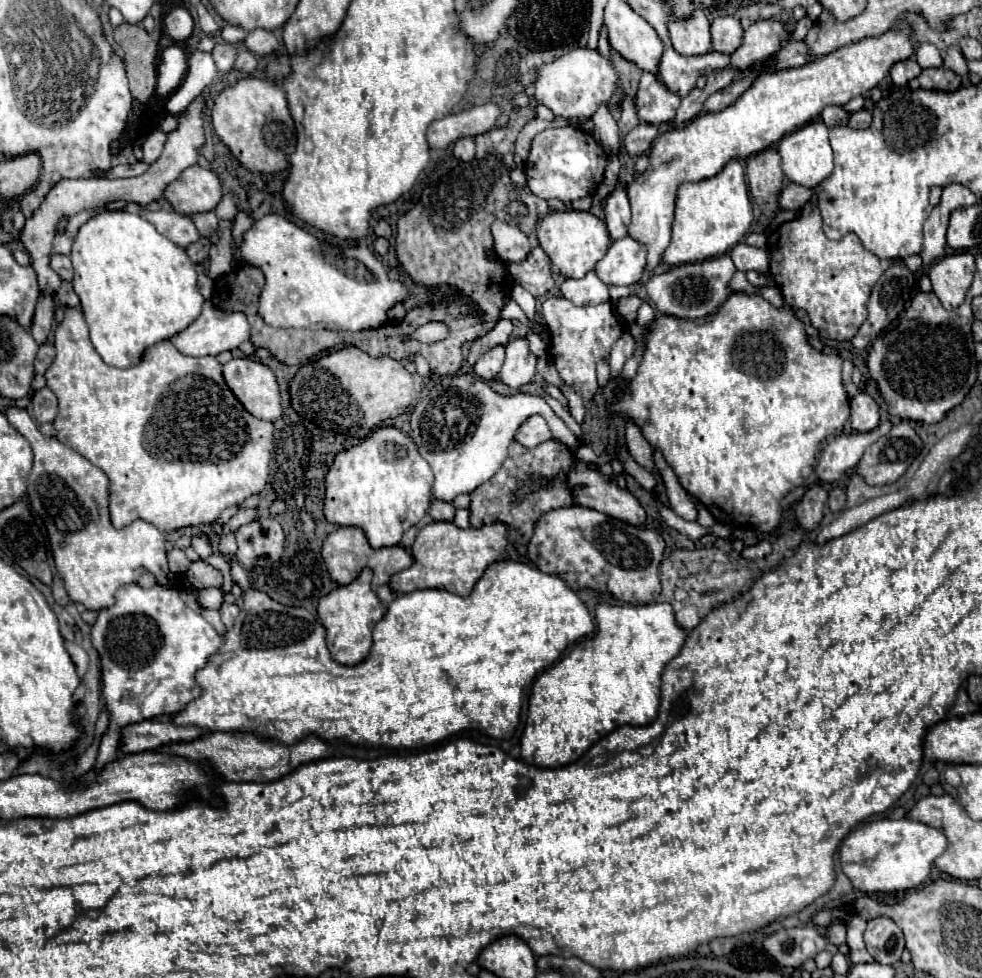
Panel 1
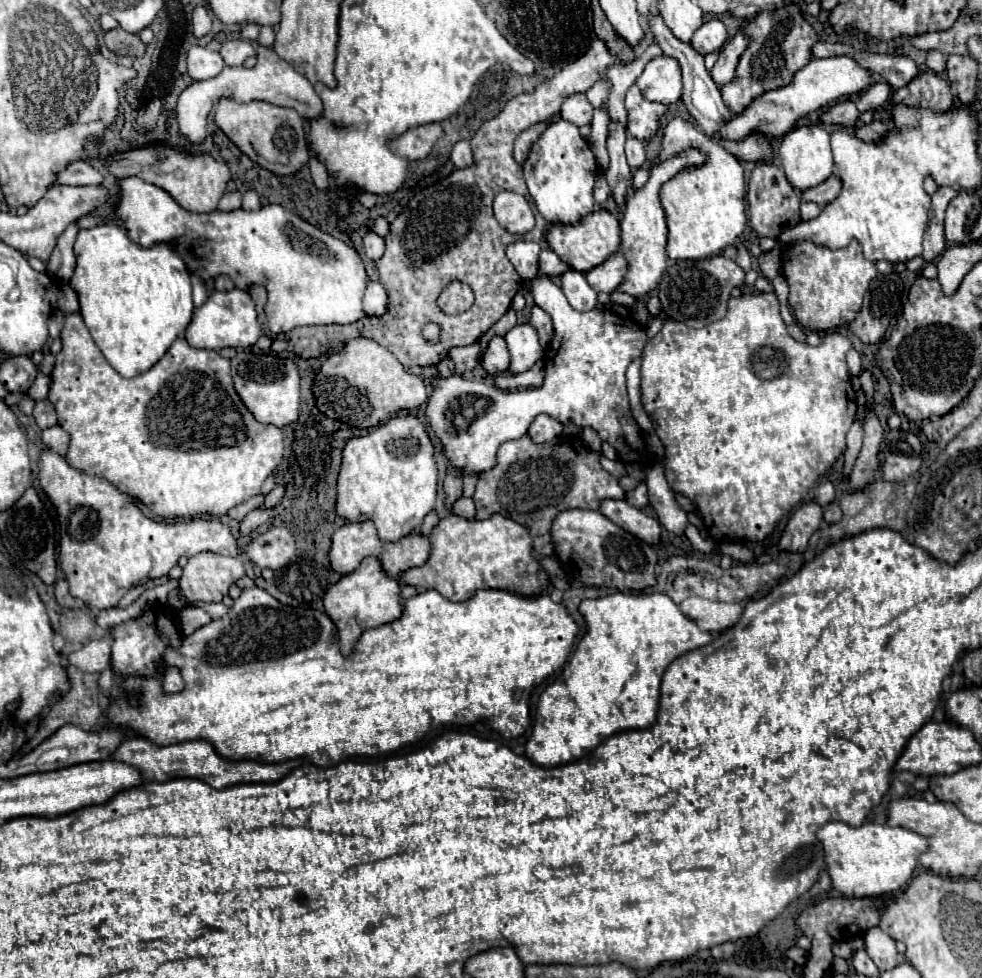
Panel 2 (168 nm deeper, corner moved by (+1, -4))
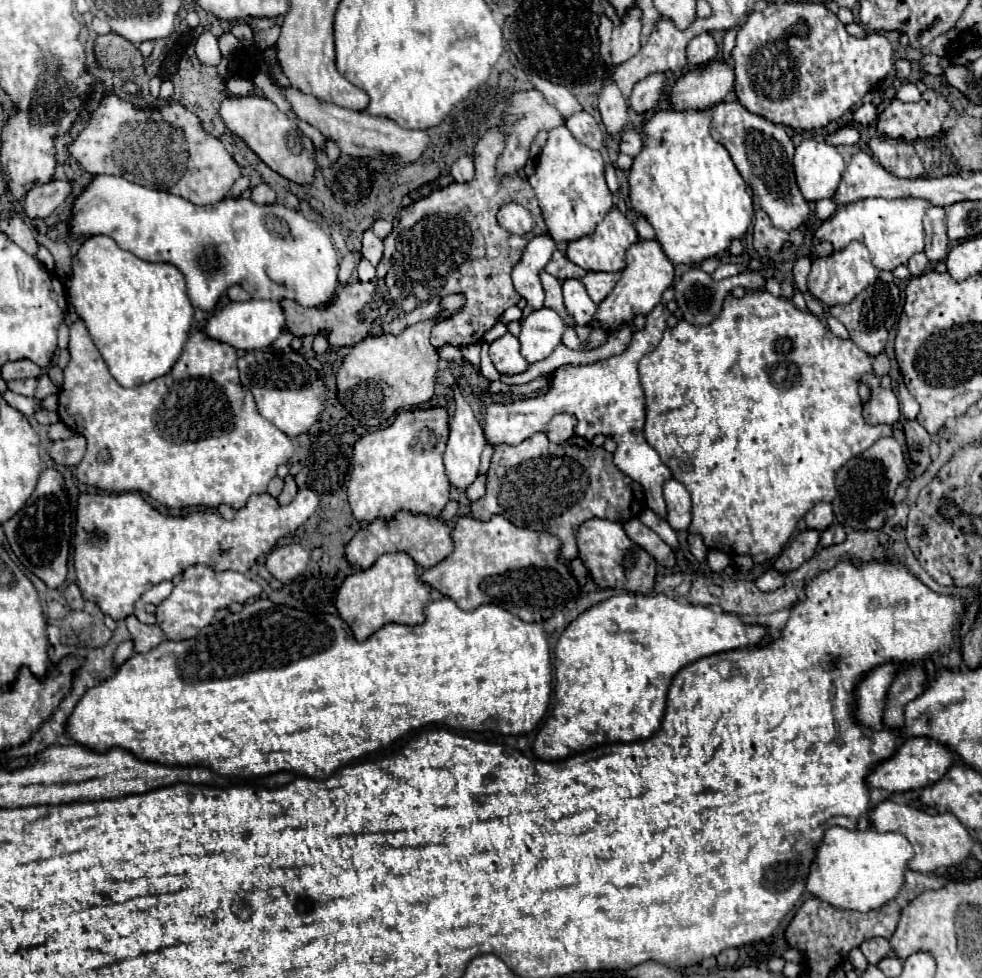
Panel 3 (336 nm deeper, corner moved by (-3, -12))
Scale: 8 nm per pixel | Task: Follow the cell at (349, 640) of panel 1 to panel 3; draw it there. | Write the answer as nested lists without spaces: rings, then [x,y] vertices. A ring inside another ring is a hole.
[[[396,552],[396,554],[382,554],[374,566],[370,566],[368,570],[360,570],[360,572],[354,572],[350,574],[338,594],[336,594],[336,608],[338,608],[338,614],[340,618],[352,628],[354,636],[358,642],[364,642],[370,634],[374,634],[376,630],[380,630],[382,626],[390,624],[390,622],[396,622],[396,624],[422,624],[424,622],[424,606],[430,598],[430,586],[422,584],[416,576],[416,564],[414,560],[408,556],[408,554],[402,554],[402,552]]]

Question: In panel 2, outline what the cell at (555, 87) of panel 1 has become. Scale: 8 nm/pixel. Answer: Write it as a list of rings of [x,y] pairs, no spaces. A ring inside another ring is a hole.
[[[574,94],[574,96],[570,96],[570,98],[566,98],[566,100],[562,102],[560,116],[562,116],[564,120],[576,124],[576,126],[586,126],[586,124],[590,124],[590,120],[592,120],[592,112],[594,112],[594,108],[592,108],[592,104],[586,100],[586,96],[584,96],[584,94]]]

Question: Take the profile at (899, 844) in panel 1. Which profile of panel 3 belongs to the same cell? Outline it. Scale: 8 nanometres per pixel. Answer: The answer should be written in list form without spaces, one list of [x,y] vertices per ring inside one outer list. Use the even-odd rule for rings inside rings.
[[[830,828],[824,834],[822,844],[816,850],[816,860],[810,868],[810,876],[806,880],[806,888],[816,898],[838,906],[846,910],[858,910],[858,912],[870,912],[874,908],[884,906],[892,898],[896,898],[904,886],[904,874],[908,870],[908,862],[912,860],[912,844],[898,832],[876,832],[876,830],[846,830],[846,828]]]

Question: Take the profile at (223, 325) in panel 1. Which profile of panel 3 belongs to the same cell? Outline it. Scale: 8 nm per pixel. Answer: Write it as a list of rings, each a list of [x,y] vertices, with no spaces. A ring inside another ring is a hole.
[[[248,300],[248,302],[228,302],[220,306],[220,310],[216,310],[216,314],[212,314],[206,320],[202,332],[216,342],[226,342],[236,350],[248,352],[268,348],[282,334],[282,326],[284,326],[284,312],[278,302]]]

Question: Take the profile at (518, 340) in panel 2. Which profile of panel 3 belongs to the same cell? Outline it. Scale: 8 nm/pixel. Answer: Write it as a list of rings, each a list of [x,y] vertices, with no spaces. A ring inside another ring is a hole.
[[[534,310],[522,322],[522,332],[518,336],[520,354],[528,364],[544,360],[562,342],[560,338],[564,330],[566,326],[562,324],[560,316],[554,310]]]

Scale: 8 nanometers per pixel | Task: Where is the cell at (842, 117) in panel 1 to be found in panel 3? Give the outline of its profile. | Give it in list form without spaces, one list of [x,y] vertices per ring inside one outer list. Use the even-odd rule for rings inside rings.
[[[862,104],[862,106],[858,106],[858,108],[854,110],[854,114],[852,114],[852,120],[858,122],[858,124],[862,124],[862,126],[874,124],[876,118],[878,118],[878,110],[876,110],[874,104]]]

